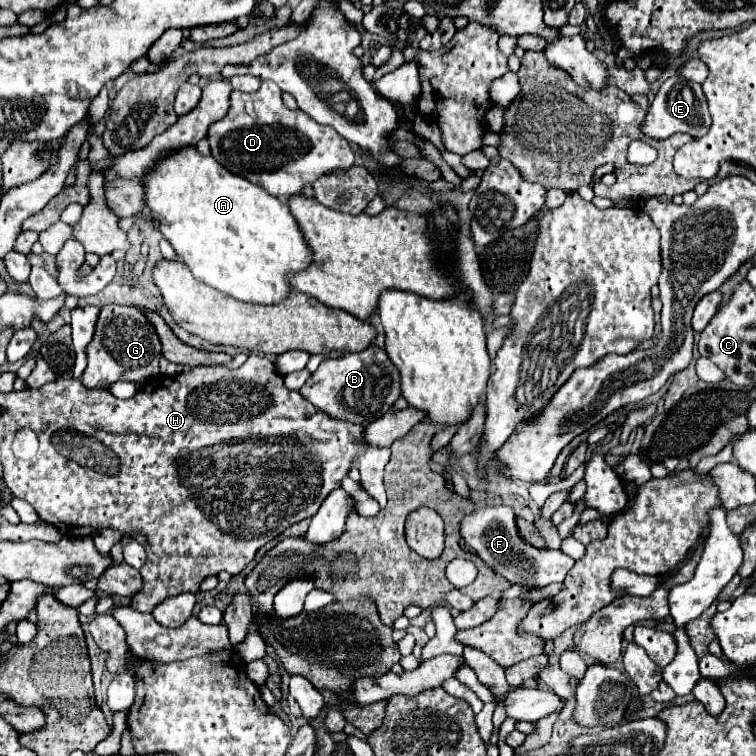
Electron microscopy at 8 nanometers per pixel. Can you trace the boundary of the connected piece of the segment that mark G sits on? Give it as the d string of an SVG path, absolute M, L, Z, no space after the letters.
M103 306L93 344L87 348L87 368L81 376L81 382L87 388L109 388L113 382L149 382L159 376L159 358L161 342L151 328L145 314L135 306Z

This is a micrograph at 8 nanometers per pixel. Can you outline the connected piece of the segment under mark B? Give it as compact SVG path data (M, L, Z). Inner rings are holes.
M369 346L359 354L345 354L341 358L323 360L317 372L313 372L313 376L309 376L309 380L301 386L299 394L321 412L365 428L371 424L371 420L383 416L401 396L399 370L391 364L389 356L381 348Z

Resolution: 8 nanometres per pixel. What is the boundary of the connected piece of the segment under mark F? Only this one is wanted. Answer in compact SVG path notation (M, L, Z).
M489 506L471 512L463 518L461 536L497 576L503 576L511 584L521 584L525 588L541 588L553 582L563 582L575 564L575 560L565 556L561 550L535 548L525 542L519 534L515 512L509 506Z

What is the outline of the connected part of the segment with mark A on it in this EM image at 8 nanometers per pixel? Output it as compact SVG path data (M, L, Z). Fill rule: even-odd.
M183 148L175 156L159 160L159 164L155 164L155 172L147 176L147 184L143 186L147 208L151 216L159 220L159 230L175 248L179 260L189 266L197 280L227 296L253 304L279 304L291 290L287 274L303 272L313 262L313 252L307 246L287 202L271 196L265 188L231 174L213 156L201 156L197 148Z

